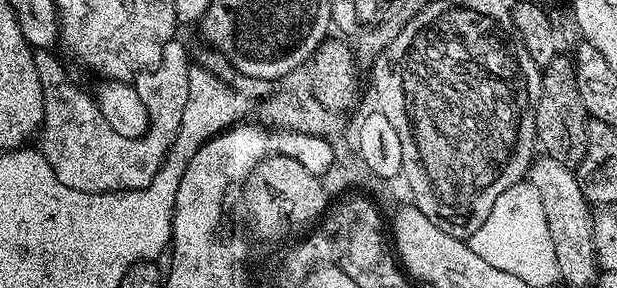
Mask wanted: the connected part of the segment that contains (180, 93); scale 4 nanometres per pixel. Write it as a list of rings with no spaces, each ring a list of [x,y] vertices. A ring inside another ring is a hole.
[[[178,37],[169,39],[162,47],[162,59],[158,62],[158,66],[143,71],[133,80],[132,86],[138,90],[140,101],[144,101],[144,109],[148,109],[150,118],[150,128],[141,139],[120,137],[120,133],[116,133],[110,128],[108,121],[104,121],[95,98],[81,91],[70,80],[70,75],[62,68],[61,61],[52,55],[54,53],[48,49],[34,51],[36,73],[40,73],[40,85],[44,93],[44,117],[36,136],[36,147],[42,152],[44,161],[52,165],[52,173],[56,173],[56,177],[60,177],[60,181],[64,181],[68,189],[80,189],[80,193],[99,195],[105,191],[138,191],[141,187],[148,187],[153,183],[156,173],[166,159],[166,154],[170,152],[172,141],[176,141],[176,133],[184,117],[184,104],[188,101],[188,73],[192,60],[180,39]]]

